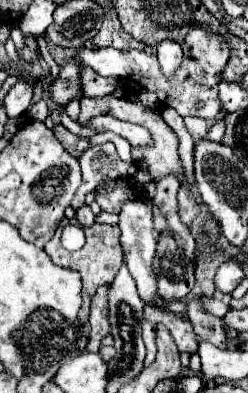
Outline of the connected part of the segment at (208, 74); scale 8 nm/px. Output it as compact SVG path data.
M191 25L191 35L183 41L183 61L177 67L173 75L163 75L159 69L157 55L151 51L139 51L139 49L127 49L119 51L113 47L107 49L81 49L77 55L77 61L83 65L93 67L103 77L129 77L135 83L139 83L143 89L153 91L159 97L159 103L163 107L175 107L181 117L197 115L203 119L215 119L221 113L221 99L219 99L219 81L221 71L225 69L229 61L229 43L225 37L217 31L211 31L205 25Z

